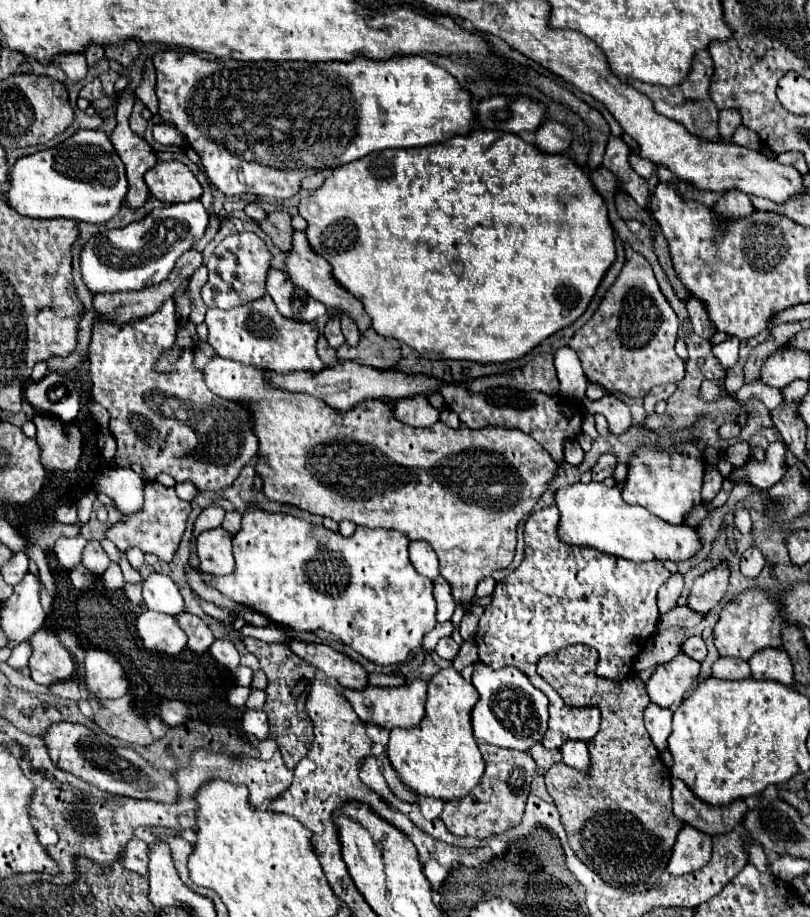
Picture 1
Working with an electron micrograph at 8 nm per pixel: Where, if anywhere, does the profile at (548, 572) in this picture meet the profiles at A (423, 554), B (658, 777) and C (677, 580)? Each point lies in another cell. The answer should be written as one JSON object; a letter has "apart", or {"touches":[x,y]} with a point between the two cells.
{"A":"apart","B":{"touches":[595,674]},"C":{"touches":[657,593]}}

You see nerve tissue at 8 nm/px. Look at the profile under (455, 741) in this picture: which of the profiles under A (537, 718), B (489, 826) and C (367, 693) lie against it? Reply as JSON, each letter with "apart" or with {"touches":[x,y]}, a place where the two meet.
{"A":{"touches":[470,712]},"B":{"touches":[479,779]},"C":{"touches":[421,717]}}

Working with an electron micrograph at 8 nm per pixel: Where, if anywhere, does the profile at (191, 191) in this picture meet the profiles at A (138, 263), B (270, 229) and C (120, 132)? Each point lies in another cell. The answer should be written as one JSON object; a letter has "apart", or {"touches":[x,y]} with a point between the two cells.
{"A":{"touches":[183,201]},"B":"apart","C":{"touches":[144,178]}}

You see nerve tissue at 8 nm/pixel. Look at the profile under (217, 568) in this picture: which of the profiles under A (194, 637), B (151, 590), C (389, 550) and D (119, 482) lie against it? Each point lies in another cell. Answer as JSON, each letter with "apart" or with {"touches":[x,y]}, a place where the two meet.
{"A":"apart","B":"apart","C":{"touches":[233,565]},"D":"apart"}

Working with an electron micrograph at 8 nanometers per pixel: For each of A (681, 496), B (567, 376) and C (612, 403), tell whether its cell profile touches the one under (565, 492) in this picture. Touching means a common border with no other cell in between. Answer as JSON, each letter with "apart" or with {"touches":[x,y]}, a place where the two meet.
{"A":{"touches":[647,510]},"B":"apart","C":"apart"}

